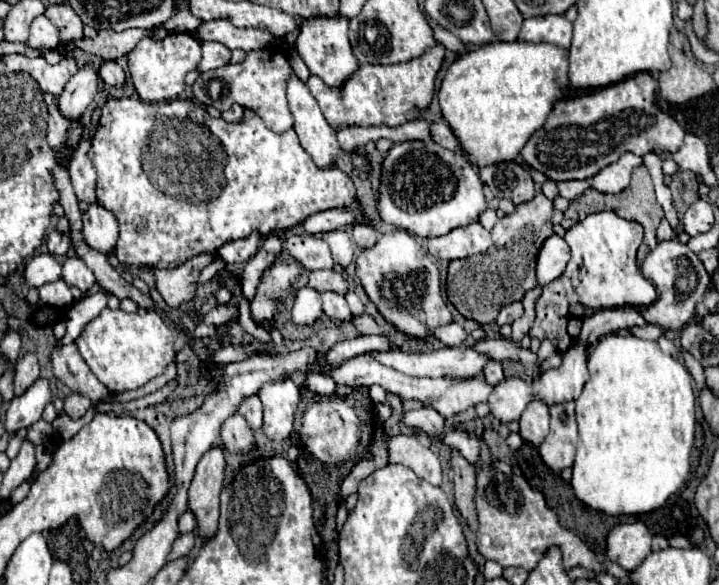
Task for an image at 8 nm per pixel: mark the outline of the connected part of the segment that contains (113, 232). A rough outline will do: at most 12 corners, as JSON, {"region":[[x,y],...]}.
{"region":[[92,203],[84,213],[84,239],[110,253],[118,223],[110,211]]}

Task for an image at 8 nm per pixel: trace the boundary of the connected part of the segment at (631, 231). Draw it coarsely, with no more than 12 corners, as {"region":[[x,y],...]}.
{"region":[[614,211],[568,229],[566,271],[542,287],[530,337],[572,345],[568,305],[650,305],[642,225]]}

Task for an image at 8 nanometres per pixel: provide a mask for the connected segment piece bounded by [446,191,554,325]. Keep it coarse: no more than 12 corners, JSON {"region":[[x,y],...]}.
{"region":[[542,191],[504,215],[484,255],[450,261],[448,299],[492,323],[536,287],[554,233]]}

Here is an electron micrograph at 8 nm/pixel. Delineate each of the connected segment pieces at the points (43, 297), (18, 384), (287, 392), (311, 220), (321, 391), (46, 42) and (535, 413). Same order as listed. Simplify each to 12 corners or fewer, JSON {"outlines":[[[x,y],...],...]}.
{"outlines":[[[62,279],[46,283],[40,291],[42,303],[72,305],[70,287]],[[34,353],[16,361],[14,395],[22,395],[40,377]],[[268,383],[258,393],[264,433],[284,441],[292,433],[300,387]],[[326,209],[310,215],[302,225],[306,233],[326,233],[350,225],[352,211]],[[310,373],[302,387],[318,393],[332,395],[336,383],[332,379]],[[44,15],[34,19],[28,45],[54,49],[56,27]],[[530,403],[518,433],[538,447],[548,435],[548,405]]]}

